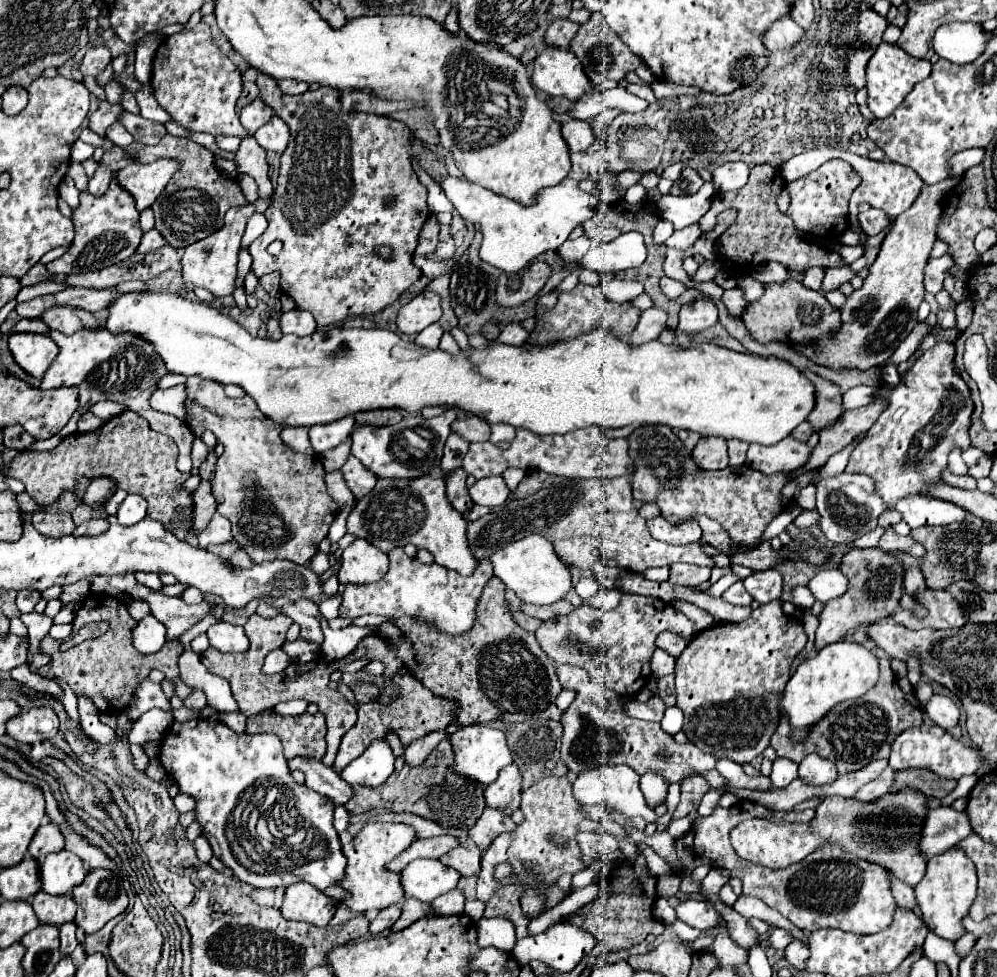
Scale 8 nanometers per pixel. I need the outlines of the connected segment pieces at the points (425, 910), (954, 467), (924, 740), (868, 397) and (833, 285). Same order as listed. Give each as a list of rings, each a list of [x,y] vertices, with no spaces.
[[[407,899],[407,901],[403,903],[403,913],[401,913],[401,917],[393,923],[391,931],[401,931],[401,929],[409,927],[411,923],[415,923],[417,919],[421,919],[421,917],[433,917],[433,915],[435,915],[435,913],[431,911],[431,907],[429,907],[427,903],[421,903],[421,901],[417,901],[417,899]]]
[[[953,449],[953,451],[949,453],[947,467],[949,467],[949,471],[955,473],[955,475],[965,475],[965,473],[967,473],[967,465],[965,465],[963,459],[961,459],[961,449]]]
[[[921,725],[921,727],[905,729],[893,741],[889,767],[895,771],[909,769],[909,767],[929,769],[943,779],[959,781],[963,775],[977,775],[977,771],[981,767],[981,753],[979,753],[979,749],[954,739],[947,730],[937,727],[937,725]]]
[[[855,387],[855,389],[849,389],[843,395],[843,407],[845,409],[855,409],[855,407],[869,405],[873,401],[875,393],[877,393],[877,387]]]
[[[849,265],[845,267],[837,267],[837,269],[825,269],[825,279],[823,279],[823,291],[831,291],[831,289],[839,289],[841,283],[845,281],[851,281],[853,277],[859,276],[865,279],[869,271],[867,268],[863,268],[859,272],[853,271]]]

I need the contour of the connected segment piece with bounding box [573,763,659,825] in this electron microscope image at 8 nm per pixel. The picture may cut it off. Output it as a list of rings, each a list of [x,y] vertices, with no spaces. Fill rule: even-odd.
[[[599,765],[589,771],[581,771],[573,783],[573,795],[579,803],[585,805],[605,805],[617,813],[623,813],[625,817],[643,817],[647,823],[659,825],[659,817],[651,807],[647,807],[645,797],[639,789],[639,775],[629,769],[627,765]]]

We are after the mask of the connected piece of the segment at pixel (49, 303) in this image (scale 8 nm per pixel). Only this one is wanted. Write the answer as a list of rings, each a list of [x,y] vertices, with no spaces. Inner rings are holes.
[[[43,295],[43,297],[37,297],[37,299],[33,299],[33,301],[19,303],[19,305],[15,307],[15,311],[17,311],[17,315],[19,315],[21,319],[37,319],[37,317],[41,317],[47,309],[51,309],[51,307],[55,307],[55,305],[59,305],[57,299],[55,299],[55,295]]]

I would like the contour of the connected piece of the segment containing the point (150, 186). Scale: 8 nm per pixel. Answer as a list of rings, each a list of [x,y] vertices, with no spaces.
[[[161,159],[151,165],[141,165],[131,161],[127,167],[117,171],[115,181],[135,199],[137,211],[143,211],[153,205],[159,197],[161,189],[169,183],[173,173],[177,171],[177,161]]]

